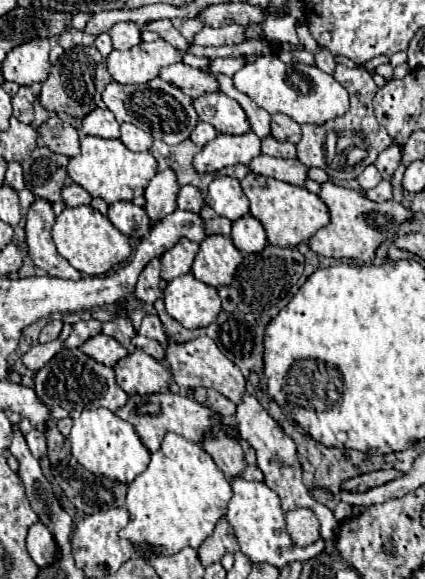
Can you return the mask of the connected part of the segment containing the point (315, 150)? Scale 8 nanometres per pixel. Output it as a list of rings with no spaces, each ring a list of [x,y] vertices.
[[[337,65],[333,77],[347,89],[351,97],[351,109],[337,119],[323,125],[301,125],[301,141],[297,143],[297,159],[307,167],[321,167],[331,179],[355,179],[361,171],[371,165],[381,151],[391,147],[395,141],[385,131],[385,127],[373,115],[373,97],[377,85],[369,71],[361,67]]]

